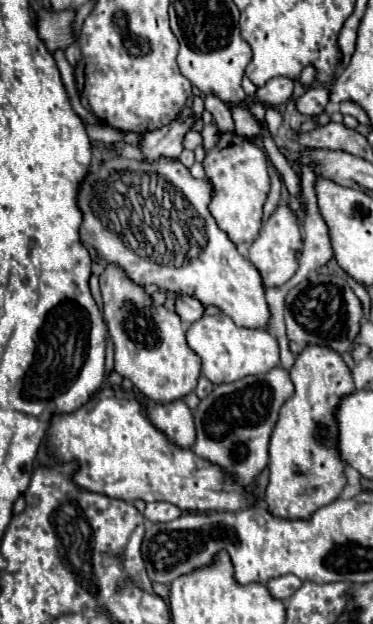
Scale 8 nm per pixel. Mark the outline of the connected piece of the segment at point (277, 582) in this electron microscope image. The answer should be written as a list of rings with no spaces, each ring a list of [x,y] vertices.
[[[282,575],[282,577],[274,577],[266,583],[266,589],[270,591],[270,595],[274,599],[286,601],[298,587],[302,585],[302,581],[296,575]]]

